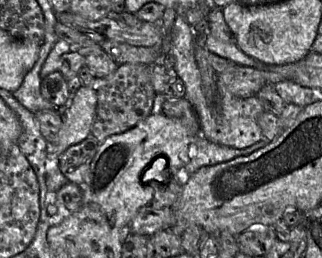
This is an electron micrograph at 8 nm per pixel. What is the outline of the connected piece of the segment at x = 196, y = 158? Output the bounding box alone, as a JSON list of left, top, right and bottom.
[178,134,269,182]

